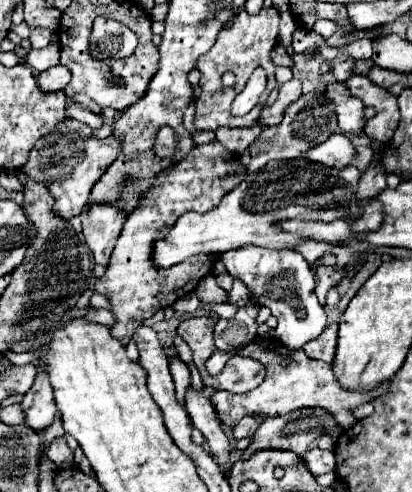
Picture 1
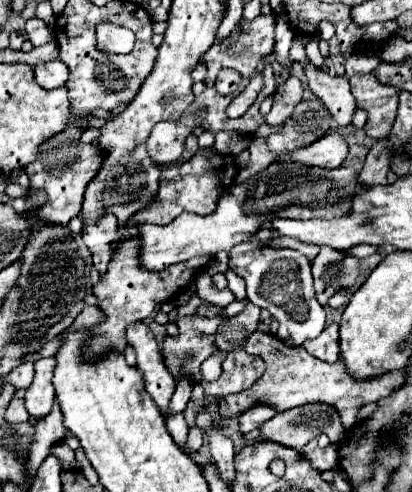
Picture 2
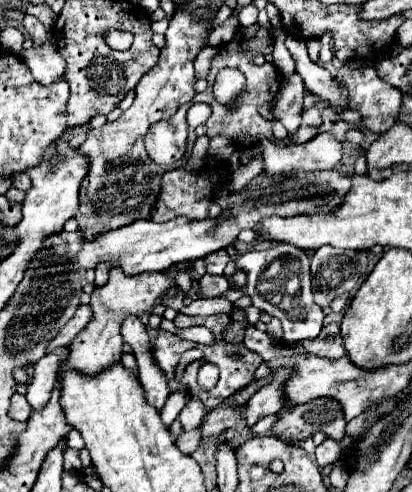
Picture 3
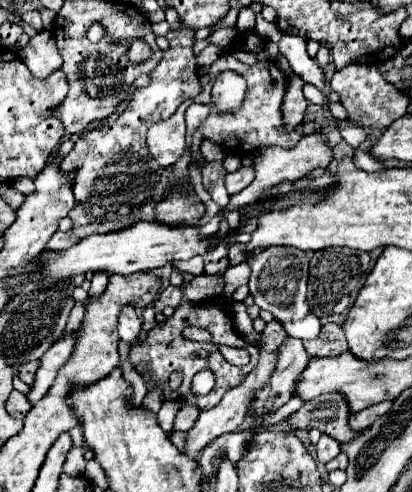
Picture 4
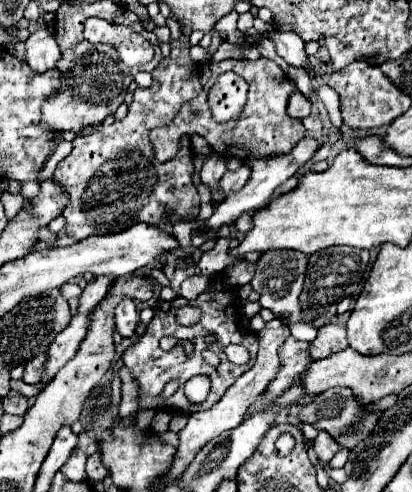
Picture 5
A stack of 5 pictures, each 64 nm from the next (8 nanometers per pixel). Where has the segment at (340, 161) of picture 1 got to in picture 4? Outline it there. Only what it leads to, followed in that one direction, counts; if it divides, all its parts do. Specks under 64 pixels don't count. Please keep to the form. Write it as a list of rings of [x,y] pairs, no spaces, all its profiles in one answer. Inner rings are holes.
[[[316,132],[316,134],[310,134],[310,136],[304,136],[300,140],[300,144],[296,144],[296,148],[262,148],[258,154],[256,154],[256,178],[254,182],[244,188],[240,194],[234,194],[230,198],[230,204],[228,204],[228,210],[240,210],[242,206],[246,204],[254,204],[260,200],[260,196],[270,190],[274,184],[282,182],[282,180],[298,180],[298,178],[304,178],[308,172],[316,170],[316,168],[328,168],[328,164],[334,160],[334,154],[332,154],[332,148],[326,144],[326,136],[322,132]]]

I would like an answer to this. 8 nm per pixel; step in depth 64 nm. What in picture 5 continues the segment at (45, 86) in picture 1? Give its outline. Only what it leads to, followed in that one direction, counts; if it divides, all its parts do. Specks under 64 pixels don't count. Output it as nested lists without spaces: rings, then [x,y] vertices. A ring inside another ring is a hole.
[[[42,26],[30,38],[26,40],[26,64],[34,72],[46,72],[50,68],[56,68],[56,62],[60,60],[60,50],[54,40],[54,34],[50,28]]]

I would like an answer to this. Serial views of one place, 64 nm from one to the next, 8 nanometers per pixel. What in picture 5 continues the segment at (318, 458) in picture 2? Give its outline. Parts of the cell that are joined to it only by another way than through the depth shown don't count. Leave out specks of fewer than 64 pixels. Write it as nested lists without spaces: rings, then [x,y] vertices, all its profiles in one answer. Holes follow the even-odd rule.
[[[320,432],[318,438],[314,440],[314,452],[318,454],[320,462],[324,462],[324,464],[328,464],[338,450],[340,450],[340,446],[326,432]]]

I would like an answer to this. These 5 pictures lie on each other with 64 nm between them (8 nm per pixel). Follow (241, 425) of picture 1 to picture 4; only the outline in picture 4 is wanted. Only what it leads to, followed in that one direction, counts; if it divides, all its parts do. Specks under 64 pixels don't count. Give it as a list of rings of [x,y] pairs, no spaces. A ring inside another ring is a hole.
[[[286,338],[280,346],[280,358],[270,382],[254,394],[252,414],[262,416],[284,406],[292,398],[296,378],[306,368],[308,360],[310,356],[306,354],[302,342],[296,338]]]

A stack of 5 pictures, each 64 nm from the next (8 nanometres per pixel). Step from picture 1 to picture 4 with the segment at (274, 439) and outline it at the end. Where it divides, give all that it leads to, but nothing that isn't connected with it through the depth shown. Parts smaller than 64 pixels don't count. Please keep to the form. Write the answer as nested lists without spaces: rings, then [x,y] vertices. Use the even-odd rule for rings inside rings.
[[[322,394],[310,402],[304,402],[304,406],[288,416],[288,424],[292,430],[312,430],[318,428],[320,432],[332,436],[338,442],[348,442],[360,432],[352,432],[348,426],[348,404],[346,400],[336,394]]]

